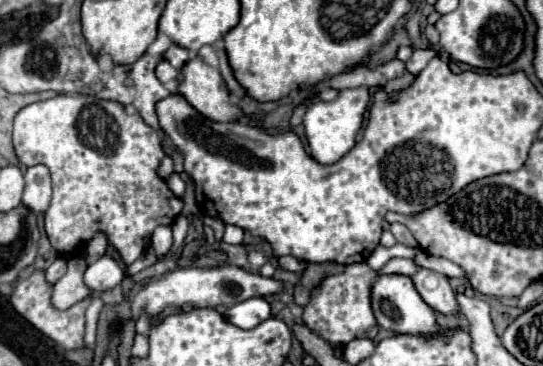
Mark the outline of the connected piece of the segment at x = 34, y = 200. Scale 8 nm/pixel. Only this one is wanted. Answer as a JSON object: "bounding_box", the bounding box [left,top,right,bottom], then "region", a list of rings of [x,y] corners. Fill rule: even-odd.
{"bounding_box":[22,165,52,213],"region":[[[34,165],[26,169],[26,187],[22,195],[22,203],[34,211],[34,213],[46,213],[52,197],[52,187],[50,187],[50,173],[44,165]]]}

